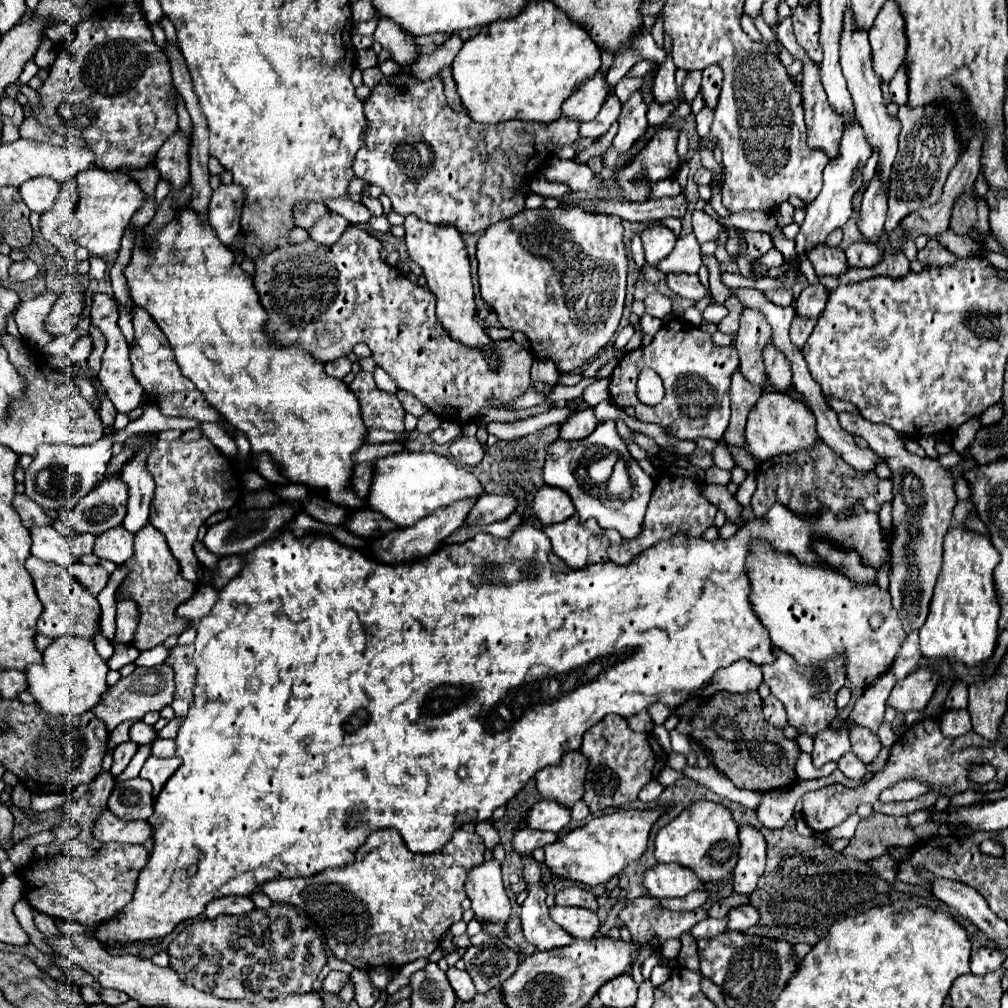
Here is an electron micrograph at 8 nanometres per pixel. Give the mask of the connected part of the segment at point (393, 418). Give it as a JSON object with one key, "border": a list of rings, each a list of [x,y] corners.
{"border":[[[360,370],[350,384],[354,396],[360,402],[360,416],[366,428],[386,428],[392,432],[404,432],[404,408],[394,394],[382,392],[370,372]]]}

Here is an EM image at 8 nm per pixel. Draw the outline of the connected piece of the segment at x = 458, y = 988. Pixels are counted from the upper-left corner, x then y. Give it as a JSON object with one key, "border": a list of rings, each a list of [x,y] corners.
{"border":[[[450,966],[446,976],[448,976],[448,982],[452,984],[454,994],[456,994],[458,1000],[472,1000],[476,996],[474,982],[472,982],[472,978],[470,978],[470,974],[466,970],[458,970],[458,968]]]}

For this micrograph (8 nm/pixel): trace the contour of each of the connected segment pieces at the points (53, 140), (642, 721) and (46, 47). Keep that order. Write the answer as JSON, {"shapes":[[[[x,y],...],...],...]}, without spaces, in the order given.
{"shapes":[[[[26,118],[26,120],[22,122],[22,126],[20,126],[20,136],[22,136],[22,138],[34,138],[34,140],[38,140],[38,142],[48,142],[48,144],[54,144],[54,146],[66,146],[66,140],[64,140],[60,134],[56,134],[56,132],[52,132],[50,128],[38,124],[34,118]]],[[[636,712],[634,716],[626,718],[626,722],[630,724],[630,730],[634,730],[634,732],[650,732],[654,728],[648,712]]],[[[44,38],[42,44],[38,46],[36,54],[34,54],[34,62],[38,64],[38,68],[50,68],[54,60],[56,60],[56,48],[54,48],[54,42],[52,42],[50,38]]]]}

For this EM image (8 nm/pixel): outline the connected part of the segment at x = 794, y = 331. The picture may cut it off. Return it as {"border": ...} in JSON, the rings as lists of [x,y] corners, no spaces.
{"border":[[[800,316],[794,318],[794,324],[790,328],[790,338],[792,338],[796,348],[802,348],[806,344],[806,340],[812,334],[814,326],[816,326],[816,320],[802,320]]]}

